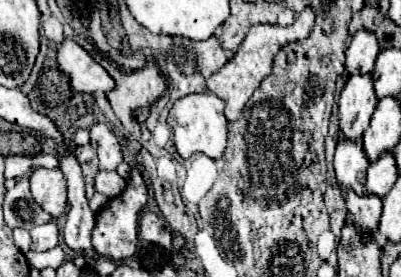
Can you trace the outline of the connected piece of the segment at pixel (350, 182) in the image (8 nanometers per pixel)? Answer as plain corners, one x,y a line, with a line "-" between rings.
341,139
335,151
337,183
343,191
355,191
357,195
365,195
365,173
369,167
361,145
361,141

